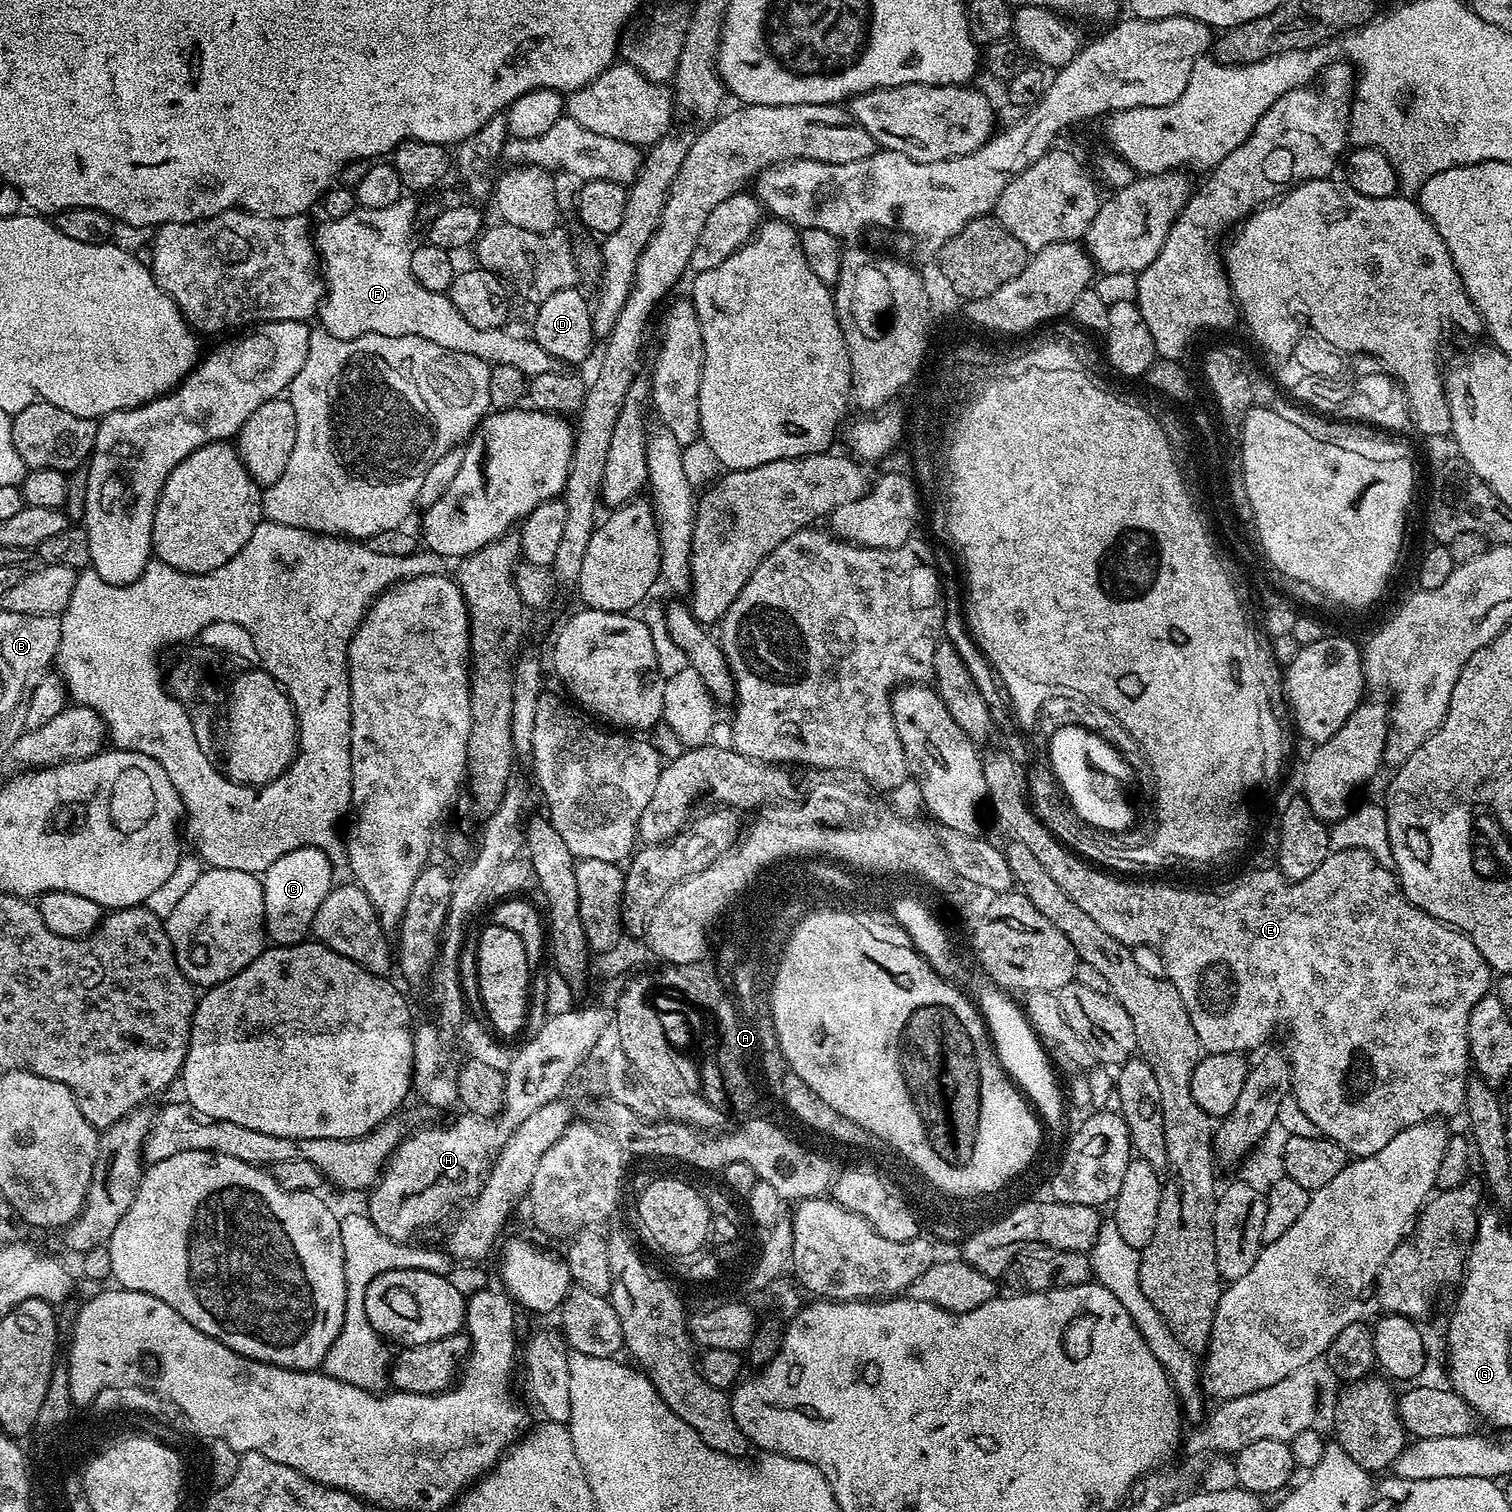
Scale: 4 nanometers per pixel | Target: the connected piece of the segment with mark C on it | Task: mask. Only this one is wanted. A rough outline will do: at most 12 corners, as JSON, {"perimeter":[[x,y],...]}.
{"perimeter":[[298,847],[262,873],[264,930],[285,948],[309,939],[333,888],[331,858]]}

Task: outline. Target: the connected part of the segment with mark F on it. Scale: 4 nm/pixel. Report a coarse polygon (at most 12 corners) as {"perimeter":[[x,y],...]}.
{"perimeter":[[416,204],[357,206],[314,243],[319,327],[426,338],[527,378],[557,360],[478,330],[410,274]]}

